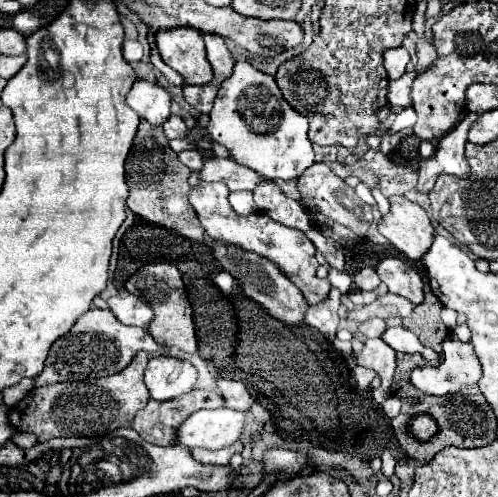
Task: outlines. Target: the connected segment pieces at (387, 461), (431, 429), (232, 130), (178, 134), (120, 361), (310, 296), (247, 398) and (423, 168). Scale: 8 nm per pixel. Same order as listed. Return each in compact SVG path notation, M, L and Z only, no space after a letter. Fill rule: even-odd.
M384 450L380 458L382 458L382 474L384 474L386 478L390 478L390 476L394 474L396 460L394 460L394 456L392 456L392 452L390 452L390 450Z
M416 416L412 420L412 424L410 424L410 430L412 430L412 434L416 438L426 440L428 436L432 436L432 434L438 432L438 426L436 426L436 422L430 416Z
M236 62L232 76L220 84L206 130L218 144L230 150L238 164L250 166L270 180L296 180L314 162L312 142L308 140L308 118L296 112L288 102L284 102L282 92L272 76L256 70L248 62Z
M174 114L166 120L166 124L162 128L164 128L166 138L184 138L188 132L188 126L184 124L184 120L180 116L174 116Z
M92 308L82 318L78 318L78 322L72 326L72 330L68 334L58 338L58 342L54 342L54 346L50 348L50 354L46 358L46 366L44 366L42 374L36 378L36 388L46 386L46 384L54 384L54 382L62 382L62 380L84 380L84 378L112 376L112 374L124 370L132 362L136 352L140 352L140 350L144 350L148 354L164 352L166 356L170 356L168 348L158 344L148 334L148 330L122 324L110 310ZM98 320L102 320L102 322L106 320L106 326L102 326L104 330L98 328Z
M200 182L198 188L190 190L188 200L198 214L198 220L202 224L210 224L210 228L204 228L204 232L214 240L222 240L222 242L232 244L232 246L242 246L244 250L266 256L282 272L286 272L286 276L302 290L302 294L306 296L306 300L310 304L322 302L322 298L330 290L330 282L316 278L318 260L316 260L316 246L312 244L312 240L304 232L272 220L266 212L256 212L250 216L238 216L228 202L228 194L230 194L230 190L218 182L210 182L210 184Z
M218 378L216 380L226 406L234 408L234 410L246 410L254 404L254 396L248 392L248 388L242 382L234 382L234 380L226 380L226 378Z
M468 114L450 134L446 134L438 142L434 156L420 164L418 184L414 188L416 192L428 194L440 174L454 174L454 176L460 176L460 178L470 176L470 166L468 166L468 160L464 156L464 144L468 142L466 136L468 136L470 122L474 122L474 118L478 118L478 116Z

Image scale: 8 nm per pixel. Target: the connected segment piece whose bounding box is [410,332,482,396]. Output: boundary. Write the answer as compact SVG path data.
M450 332L442 340L442 350L444 350L444 360L440 364L434 364L434 366L426 364L426 366L418 366L412 370L410 382L414 384L414 388L418 388L424 394L432 394L432 396L448 396L448 394L460 392L462 386L470 386L480 380L482 376L480 358L476 356L474 346L470 342L462 342L458 340L454 332Z

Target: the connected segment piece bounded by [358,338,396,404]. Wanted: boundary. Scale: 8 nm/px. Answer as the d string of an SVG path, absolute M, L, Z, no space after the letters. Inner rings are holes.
M382 338L366 340L364 350L358 354L358 366L372 368L380 376L382 384L372 392L372 400L374 404L382 404L390 396L390 382L396 368L396 352L390 350L390 346Z

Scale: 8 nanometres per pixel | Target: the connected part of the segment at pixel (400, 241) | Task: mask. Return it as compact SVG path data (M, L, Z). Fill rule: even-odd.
M400 196L390 198L390 206L386 220L380 222L380 234L410 260L420 260L434 240L434 226L428 214L418 204Z

